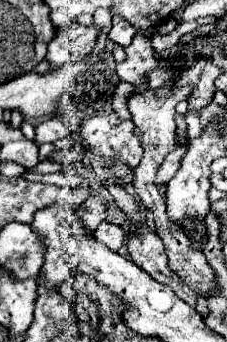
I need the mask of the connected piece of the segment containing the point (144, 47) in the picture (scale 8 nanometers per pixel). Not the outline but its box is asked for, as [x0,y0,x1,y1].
[116,29,156,91]

